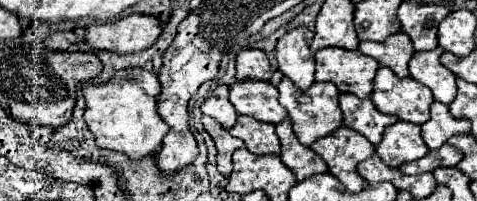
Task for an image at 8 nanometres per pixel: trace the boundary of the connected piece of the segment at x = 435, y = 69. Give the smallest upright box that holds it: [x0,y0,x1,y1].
[409,48,457,106]

